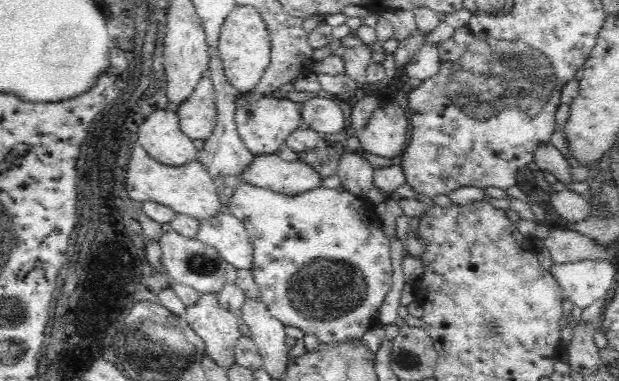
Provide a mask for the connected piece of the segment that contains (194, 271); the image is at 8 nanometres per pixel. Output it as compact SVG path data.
M175 230L162 232L158 242L162 248L162 264L166 268L171 281L189 285L200 293L217 294L226 283L236 284L238 268L228 263L214 247L200 241L198 238L188 238Z

